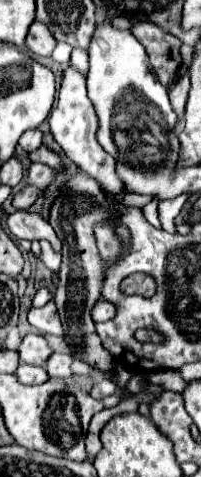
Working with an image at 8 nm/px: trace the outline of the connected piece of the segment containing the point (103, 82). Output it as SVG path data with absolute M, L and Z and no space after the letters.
M103 21L91 39L89 45L89 73L87 73L87 89L89 89L89 99L95 103L97 109L97 117L99 117L99 131L97 131L97 139L101 143L101 147L111 153L113 157L117 157L117 147L113 143L113 131L111 131L111 115L113 115L113 107L115 101L119 97L123 97L125 89L135 89L139 91L143 97L147 97L149 101L153 101L159 111L163 113L163 119L167 121L167 125L173 129L177 123L177 115L171 109L169 103L169 93L167 89L159 83L157 75L151 71L151 63L149 57L143 49L143 45L135 39L135 35L131 31L121 31L117 27L113 27L109 21Z

